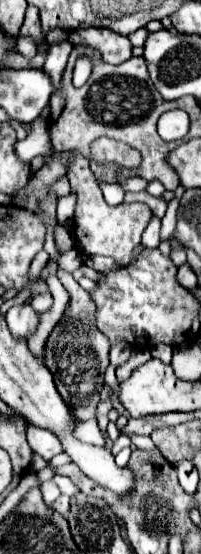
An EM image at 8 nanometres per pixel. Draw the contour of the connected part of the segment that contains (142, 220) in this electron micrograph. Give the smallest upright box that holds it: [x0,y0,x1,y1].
[50,148,152,266]

